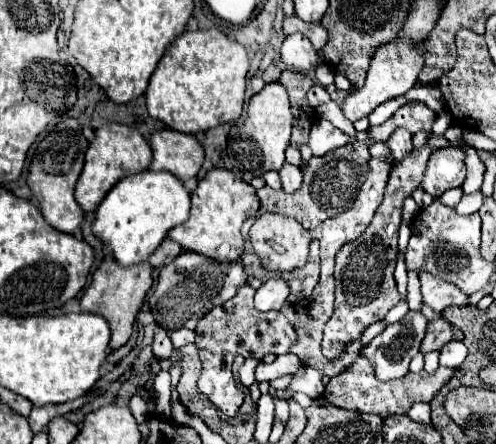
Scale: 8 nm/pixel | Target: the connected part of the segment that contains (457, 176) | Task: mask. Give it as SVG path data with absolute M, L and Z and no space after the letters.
M441 148L431 154L429 168L421 188L431 196L441 196L445 190L459 188L465 182L465 154L459 148Z

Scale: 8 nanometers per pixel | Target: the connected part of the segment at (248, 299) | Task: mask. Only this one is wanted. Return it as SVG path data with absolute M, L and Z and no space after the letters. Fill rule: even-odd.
M243 286L235 298L227 300L223 306L213 308L201 322L197 324L197 338L195 344L199 346L201 352L201 362L203 362L203 374L199 378L199 390L209 396L209 400L229 418L233 418L243 404L245 392L239 386L215 386L215 384L231 384L231 360L233 356L257 356L263 358L265 354L287 354L289 348L297 342L295 328L285 322L285 318L279 312L259 312L253 306L253 296L255 288ZM225 392L225 394L217 394ZM231 392L231 394L227 394Z

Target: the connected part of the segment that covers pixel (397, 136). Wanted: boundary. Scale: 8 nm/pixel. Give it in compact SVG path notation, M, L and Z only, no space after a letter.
M397 128L391 138L387 140L387 146L395 158L395 162L399 162L401 158L405 158L411 150L413 150L413 140L411 140L411 132L405 128Z

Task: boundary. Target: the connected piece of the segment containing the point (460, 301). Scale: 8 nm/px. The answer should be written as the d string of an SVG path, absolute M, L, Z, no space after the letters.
M421 272L419 274L419 280L421 280L421 292L423 292L423 302L433 308L433 312L441 314L447 306L465 306L469 304L467 302L467 296L457 290L457 286L433 276L433 274L425 274Z

